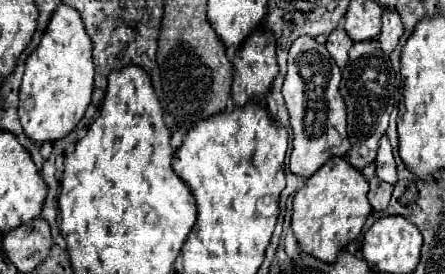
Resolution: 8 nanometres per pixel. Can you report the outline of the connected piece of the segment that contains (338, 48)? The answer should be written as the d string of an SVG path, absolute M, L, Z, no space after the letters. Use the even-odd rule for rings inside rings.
M338 26L338 28L328 36L328 40L326 40L326 50L328 50L328 54L332 56L332 60L334 60L340 68L346 66L346 62L348 62L348 50L350 50L352 44L354 44L352 38L348 38L348 34L346 34L346 30L344 30L342 26Z

